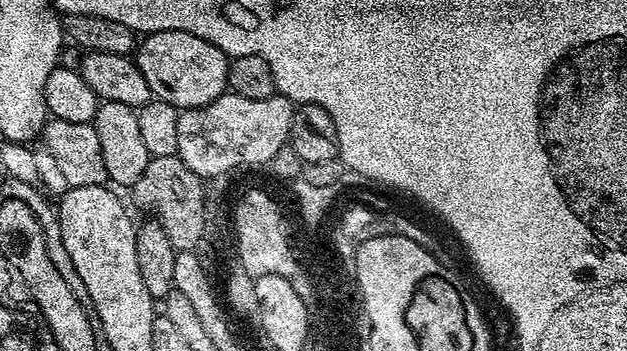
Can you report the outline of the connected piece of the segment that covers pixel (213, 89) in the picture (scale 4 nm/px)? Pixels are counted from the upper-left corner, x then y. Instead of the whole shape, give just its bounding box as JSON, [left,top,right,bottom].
[136,30,230,110]

